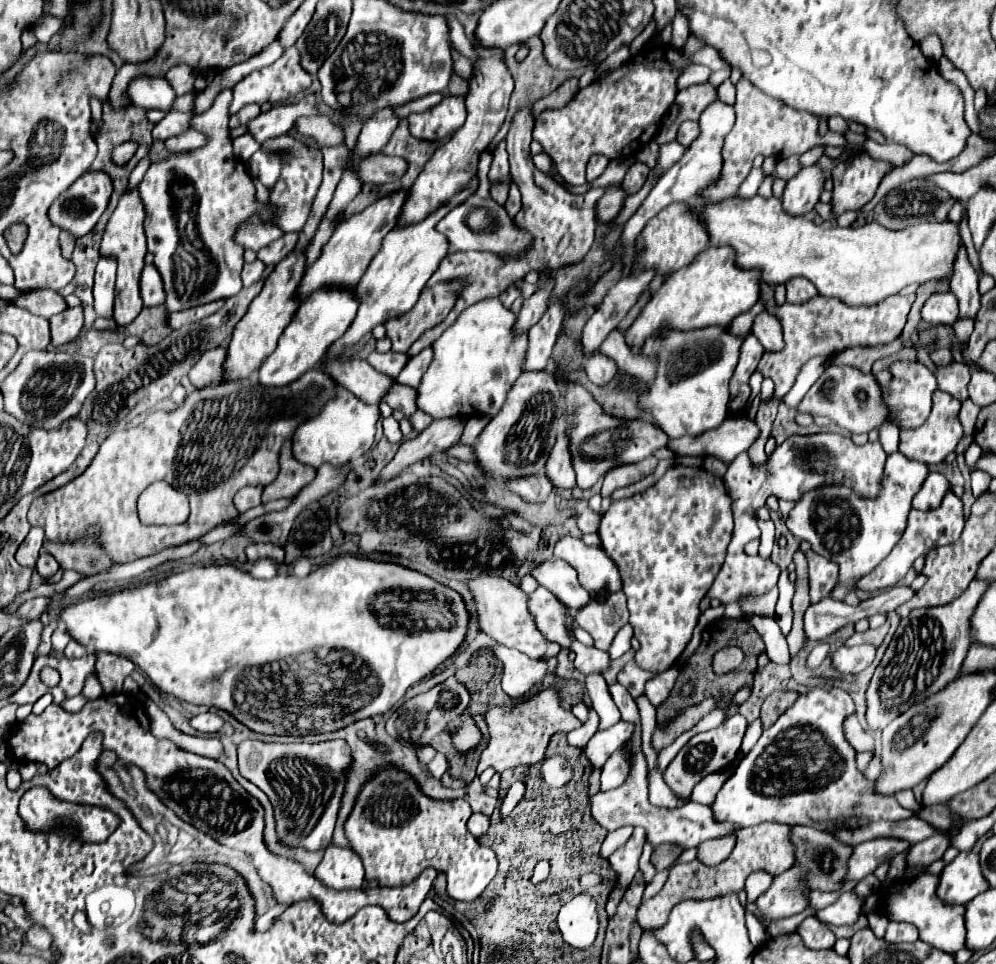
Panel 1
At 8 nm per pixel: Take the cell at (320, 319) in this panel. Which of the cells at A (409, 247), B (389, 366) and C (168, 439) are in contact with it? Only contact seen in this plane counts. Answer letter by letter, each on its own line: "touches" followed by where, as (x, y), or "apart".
A: touches (347, 327)
B: apart
C: touches (284, 385)

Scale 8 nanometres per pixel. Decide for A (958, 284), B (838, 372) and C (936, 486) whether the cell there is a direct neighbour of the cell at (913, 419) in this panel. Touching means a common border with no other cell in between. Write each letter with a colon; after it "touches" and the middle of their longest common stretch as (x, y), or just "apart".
A: apart
B: touches (886, 402)
C: apart

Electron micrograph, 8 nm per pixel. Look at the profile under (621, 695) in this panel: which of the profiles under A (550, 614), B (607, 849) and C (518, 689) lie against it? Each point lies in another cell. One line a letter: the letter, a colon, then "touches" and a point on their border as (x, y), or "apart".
A: apart
B: touches (621, 827)
C: apart

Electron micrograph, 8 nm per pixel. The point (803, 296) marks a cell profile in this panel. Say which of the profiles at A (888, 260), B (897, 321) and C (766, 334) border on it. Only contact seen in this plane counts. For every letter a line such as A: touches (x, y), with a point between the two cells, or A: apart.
A: touches (807, 280)
B: touches (802, 303)
C: apart

